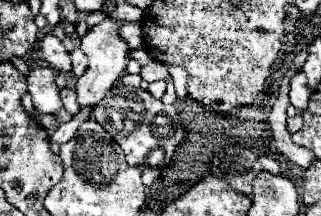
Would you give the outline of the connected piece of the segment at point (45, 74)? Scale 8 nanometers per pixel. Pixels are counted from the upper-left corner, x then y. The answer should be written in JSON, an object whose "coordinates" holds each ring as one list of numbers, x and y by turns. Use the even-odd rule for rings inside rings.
{"coordinates":[[31,67,27,75,29,93,41,113,57,113,63,107,55,77,57,73,51,67]]}

